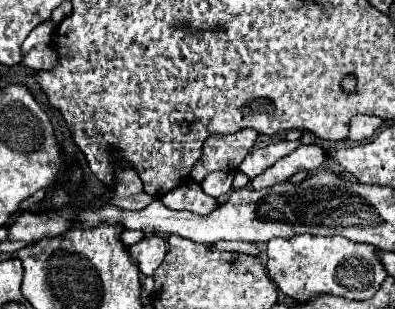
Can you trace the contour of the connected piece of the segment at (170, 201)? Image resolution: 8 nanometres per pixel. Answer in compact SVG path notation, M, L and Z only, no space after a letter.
M186 181L174 191L168 191L162 197L162 203L168 209L186 209L192 213L212 213L216 209L216 199L206 195L194 181Z

